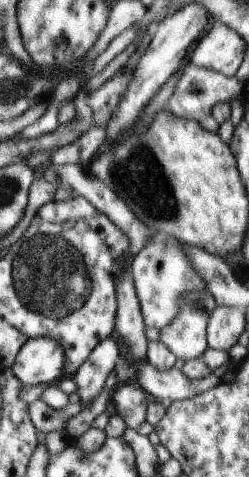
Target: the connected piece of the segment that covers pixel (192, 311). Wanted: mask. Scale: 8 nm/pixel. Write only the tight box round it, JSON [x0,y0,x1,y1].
[159,290,218,360]

